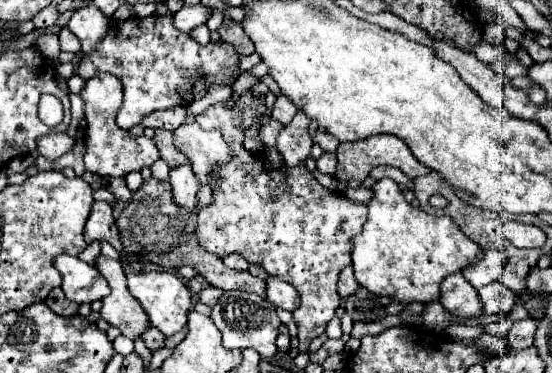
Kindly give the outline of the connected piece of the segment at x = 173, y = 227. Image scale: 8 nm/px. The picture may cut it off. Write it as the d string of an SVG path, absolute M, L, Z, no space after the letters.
M156 178L142 184L138 192L134 192L132 202L124 208L120 218L116 220L116 226L120 230L120 240L124 244L124 252L140 252L144 248L144 254L150 262L170 270L180 266L194 268L208 284L222 288L222 290L244 290L254 292L262 298L266 298L266 282L260 278L254 278L250 272L238 272L230 270L222 264L222 260L214 254L208 254L198 246L198 240L194 238L194 222L196 214L190 214L188 210L182 210L172 200L172 190L168 182L160 182Z

